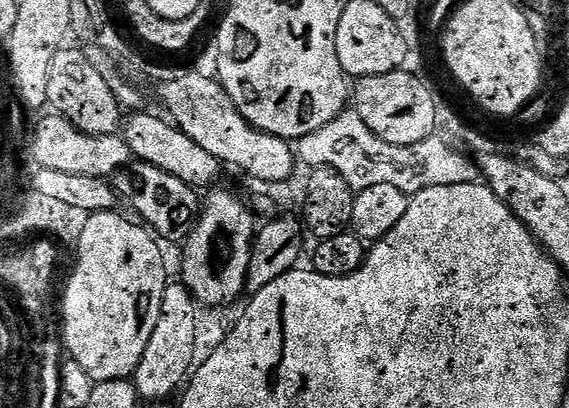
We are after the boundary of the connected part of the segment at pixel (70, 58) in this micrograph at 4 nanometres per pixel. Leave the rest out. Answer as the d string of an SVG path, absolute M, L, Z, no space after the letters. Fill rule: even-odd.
M62 48L55 52L51 68L47 72L47 106L52 113L61 115L75 128L89 134L116 134L123 126L123 107L120 100L107 88L107 80L99 76L89 63L88 53L82 50Z

